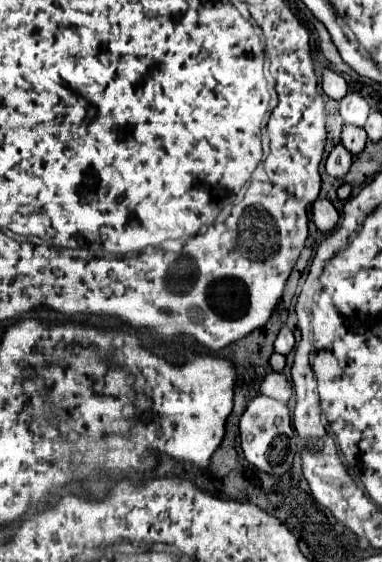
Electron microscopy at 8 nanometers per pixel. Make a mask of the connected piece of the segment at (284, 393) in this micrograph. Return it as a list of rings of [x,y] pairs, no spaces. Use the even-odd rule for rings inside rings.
[[[269,371],[267,377],[261,383],[261,393],[267,395],[267,397],[277,399],[281,403],[287,403],[293,395],[293,387],[291,387],[291,383],[287,381],[287,377],[283,373]]]

